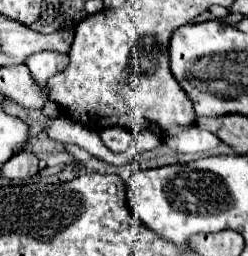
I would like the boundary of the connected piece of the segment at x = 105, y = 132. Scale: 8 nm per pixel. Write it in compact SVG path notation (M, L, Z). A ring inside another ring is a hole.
M121 126L103 128L103 130L99 130L99 136L101 136L103 144L113 152L125 152L129 148L129 140L131 140L129 128L121 128Z

